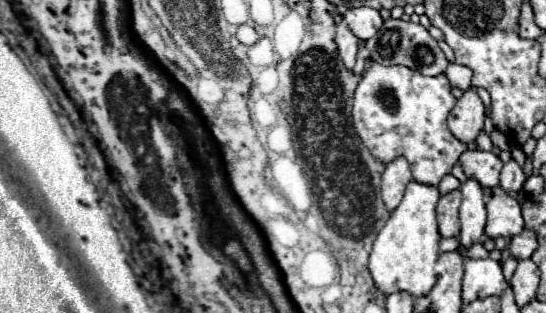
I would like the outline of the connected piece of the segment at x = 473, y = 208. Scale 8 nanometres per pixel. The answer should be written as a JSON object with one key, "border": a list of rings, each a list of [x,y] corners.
{"border":[[[467,180],[461,186],[461,194],[463,194],[463,204],[461,204],[461,234],[459,234],[459,244],[469,248],[473,246],[479,236],[485,230],[485,220],[487,220],[487,212],[485,212],[485,200],[483,200],[483,188],[479,182],[475,180]]]}

